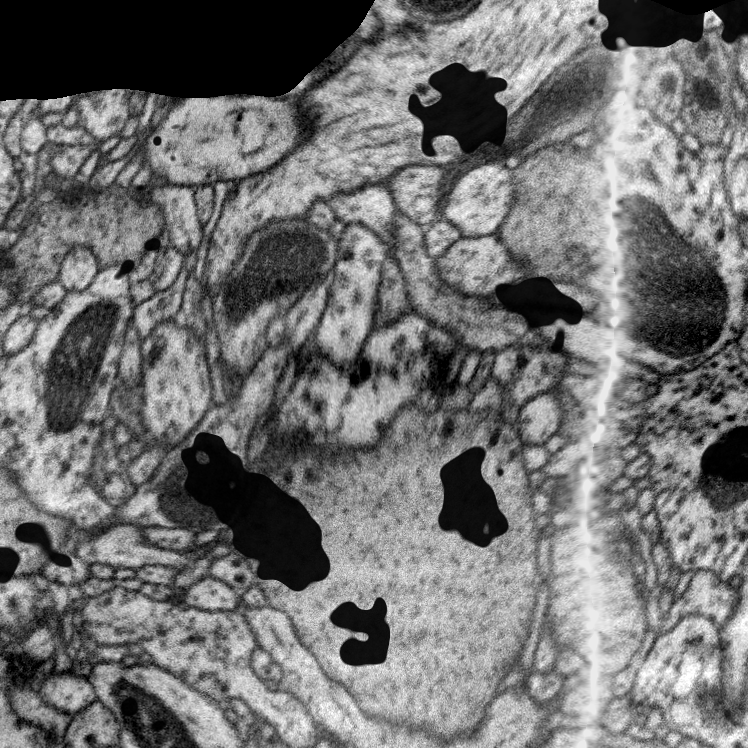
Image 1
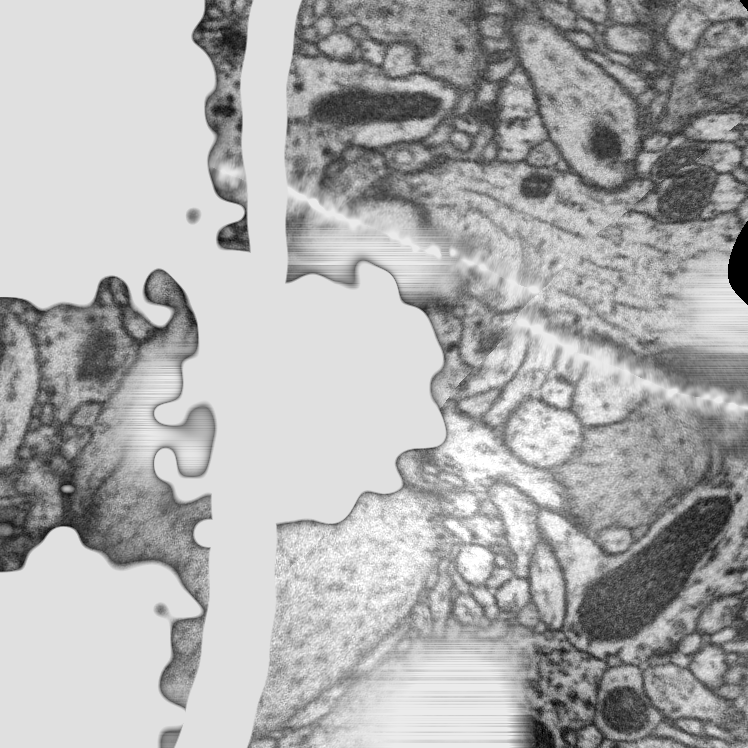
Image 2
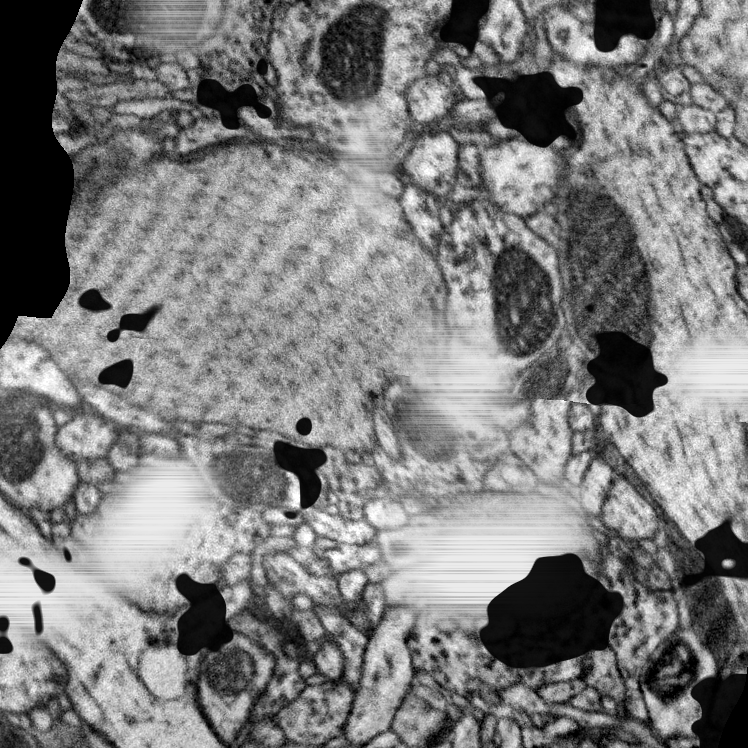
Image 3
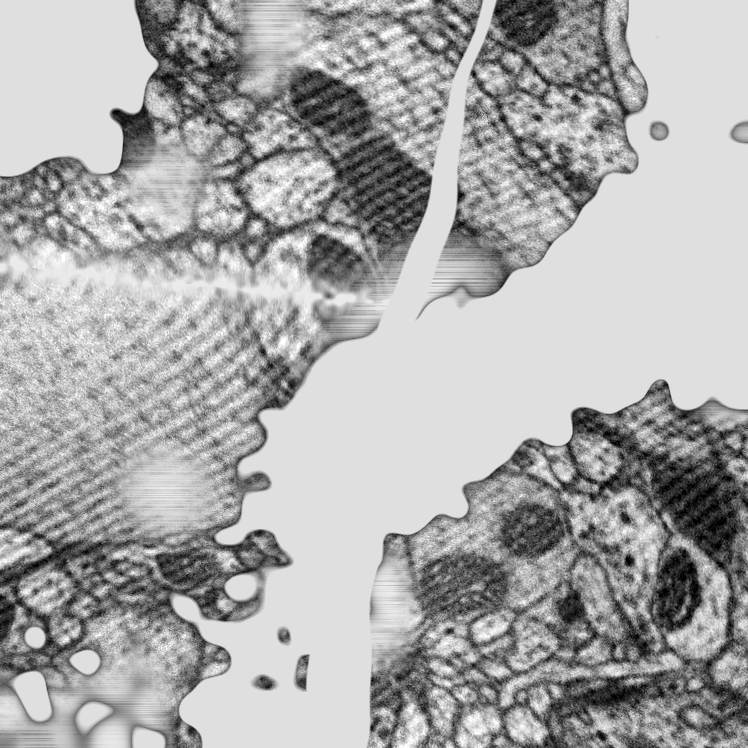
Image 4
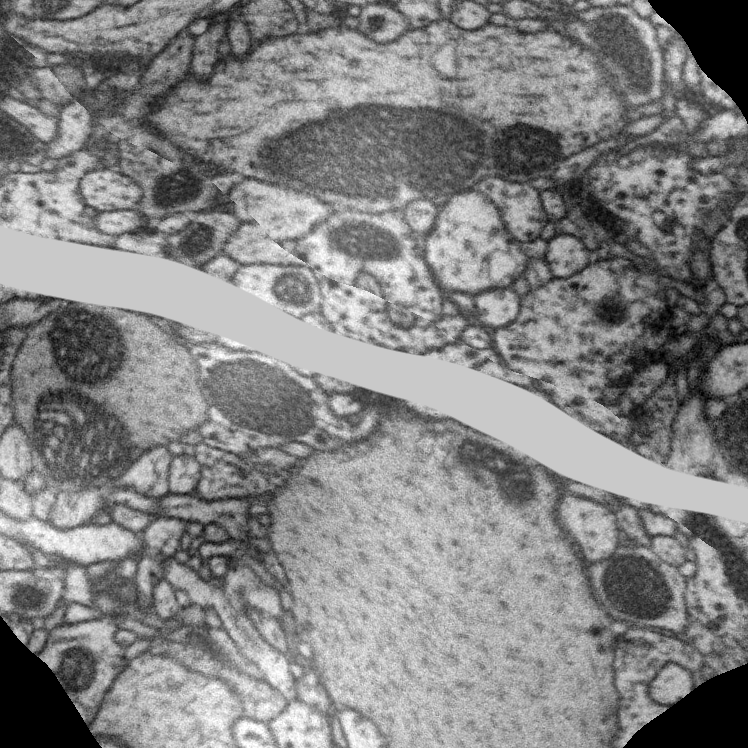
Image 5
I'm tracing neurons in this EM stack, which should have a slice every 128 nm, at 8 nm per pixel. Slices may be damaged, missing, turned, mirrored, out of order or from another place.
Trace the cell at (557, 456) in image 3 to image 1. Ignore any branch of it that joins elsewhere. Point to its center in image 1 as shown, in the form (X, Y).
(479, 267)

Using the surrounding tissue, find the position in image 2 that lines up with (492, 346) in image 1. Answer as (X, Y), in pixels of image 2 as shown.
(493, 494)

